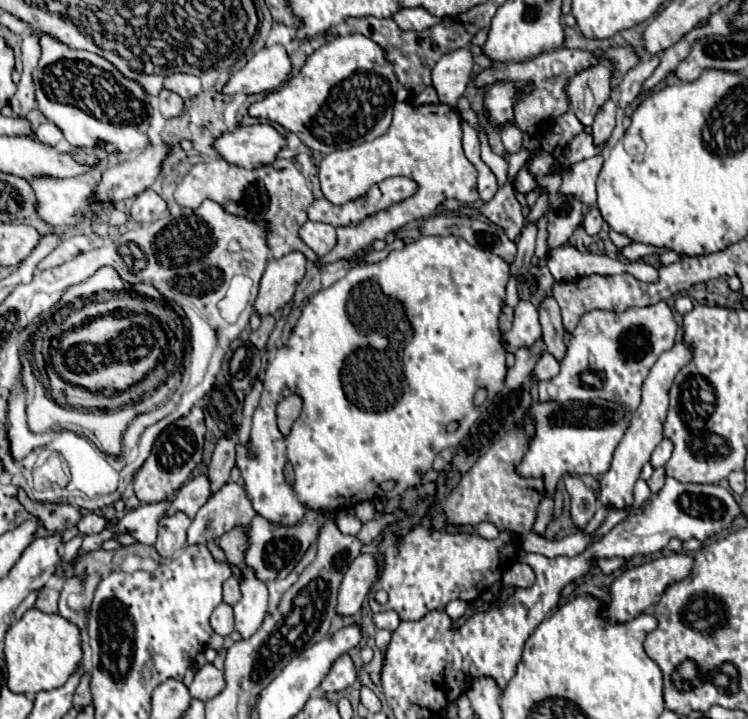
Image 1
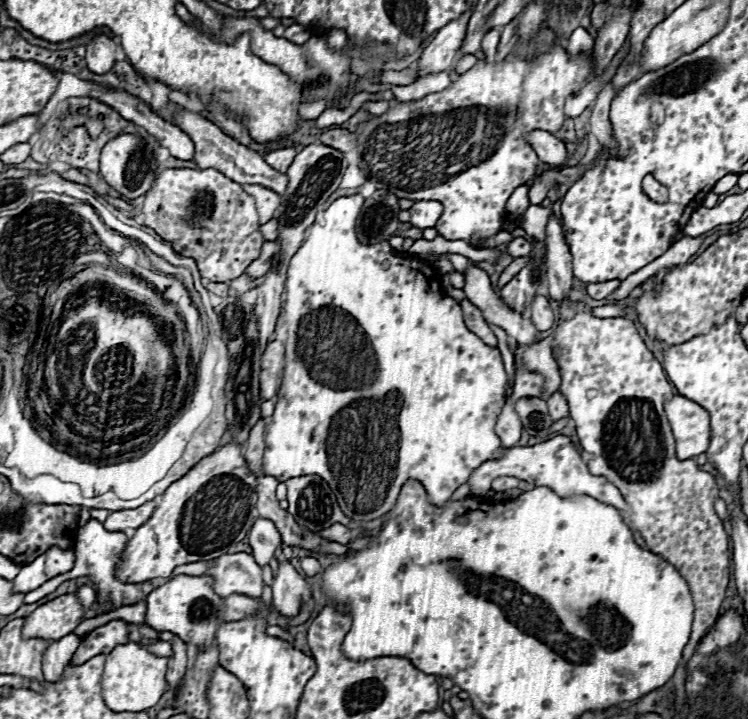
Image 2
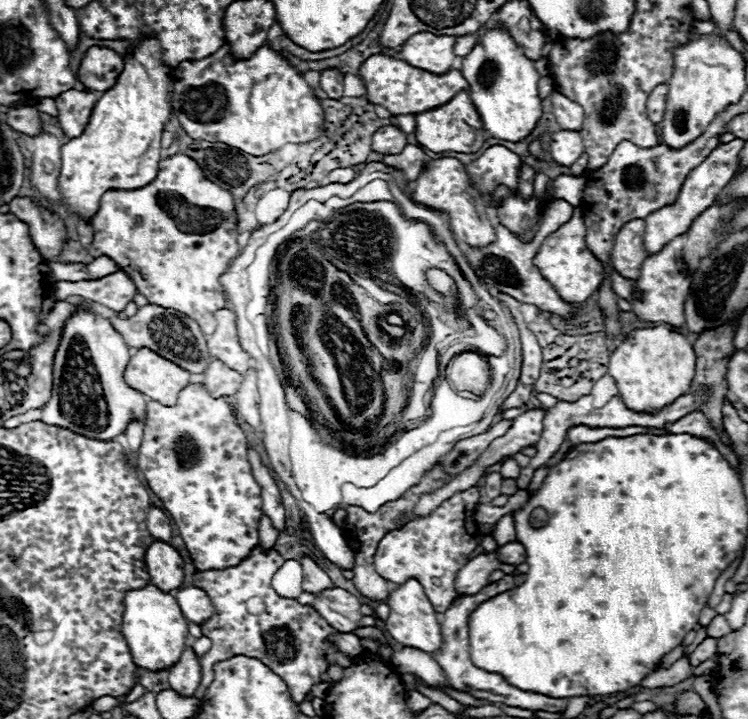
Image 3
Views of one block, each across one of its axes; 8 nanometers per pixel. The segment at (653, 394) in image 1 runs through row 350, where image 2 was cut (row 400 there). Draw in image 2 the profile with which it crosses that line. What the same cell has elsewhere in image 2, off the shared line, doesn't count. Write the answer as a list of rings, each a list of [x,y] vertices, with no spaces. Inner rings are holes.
[[[676,394],[664,404],[672,434],[676,438],[676,456],[680,460],[704,454],[710,444],[710,416],[696,402]]]

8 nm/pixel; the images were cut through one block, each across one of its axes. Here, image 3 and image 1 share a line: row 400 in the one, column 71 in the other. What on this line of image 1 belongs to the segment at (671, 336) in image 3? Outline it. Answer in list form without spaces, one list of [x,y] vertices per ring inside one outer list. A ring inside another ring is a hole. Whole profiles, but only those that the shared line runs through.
[[[36,608],[28,610],[14,622],[4,638],[4,662],[8,668],[10,692],[34,696],[42,690],[60,688],[82,660],[80,630],[60,614],[46,614]]]

